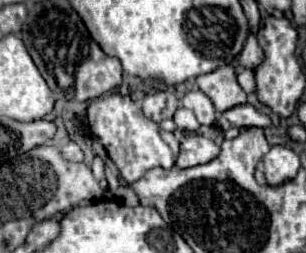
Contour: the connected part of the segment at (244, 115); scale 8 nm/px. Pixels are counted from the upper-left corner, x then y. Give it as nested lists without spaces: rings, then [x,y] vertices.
[[[251,104],[235,106],[235,108],[219,114],[219,118],[217,118],[217,126],[219,126],[223,132],[229,130],[229,128],[233,128],[233,126],[237,126],[237,128],[249,128],[249,126],[265,128],[265,126],[269,126],[269,124],[271,124],[269,116],[257,112]]]

